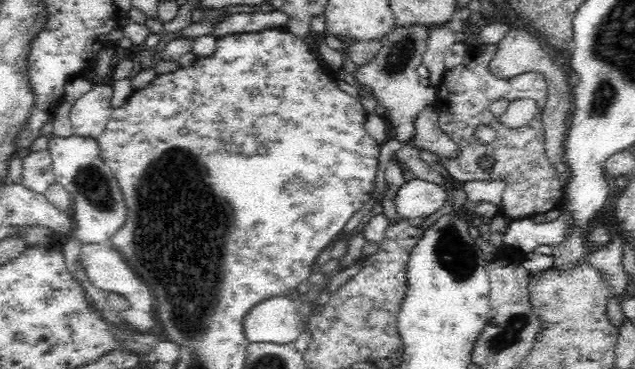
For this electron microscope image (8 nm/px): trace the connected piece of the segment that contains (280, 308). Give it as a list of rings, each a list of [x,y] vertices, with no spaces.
[[[274,296],[257,303],[243,319],[248,343],[287,344],[295,342],[301,332],[296,298]]]

